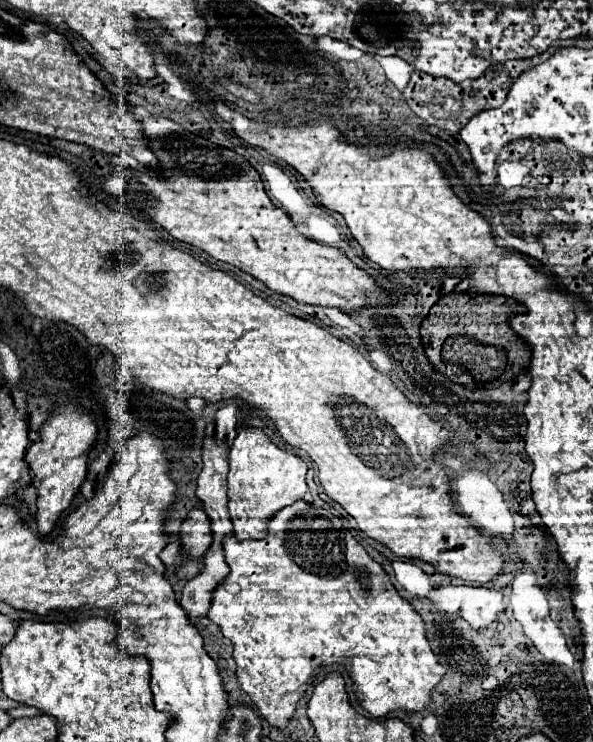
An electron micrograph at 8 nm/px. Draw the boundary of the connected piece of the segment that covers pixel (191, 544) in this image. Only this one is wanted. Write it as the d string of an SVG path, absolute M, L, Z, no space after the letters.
M196 506L188 512L186 520L182 522L178 534L182 538L182 548L186 554L200 558L206 554L206 550L212 544L212 528L210 528L210 518L206 516L202 506Z

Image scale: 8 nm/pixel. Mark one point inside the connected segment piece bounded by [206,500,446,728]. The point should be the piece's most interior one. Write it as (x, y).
(308, 595)

